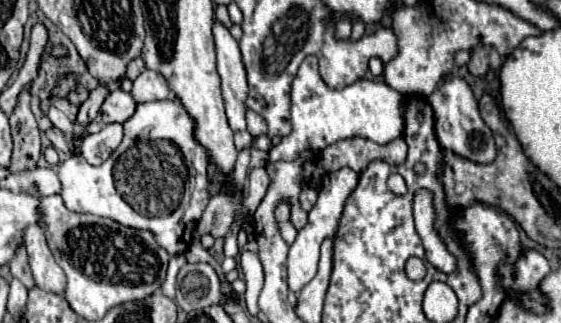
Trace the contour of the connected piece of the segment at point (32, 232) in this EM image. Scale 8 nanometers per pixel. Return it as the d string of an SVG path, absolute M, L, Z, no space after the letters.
M30 225L26 229L24 243L36 285L44 291L62 295L66 289L66 275L60 269L60 265L54 261L40 225Z

